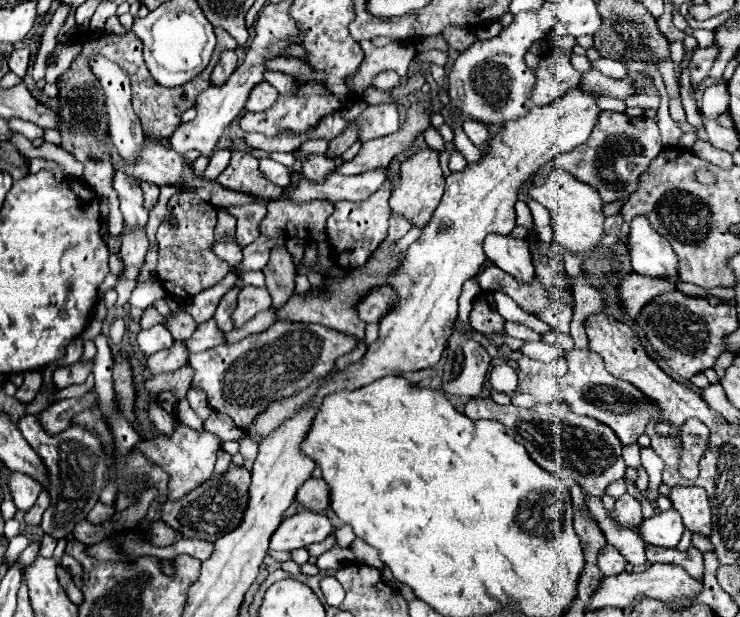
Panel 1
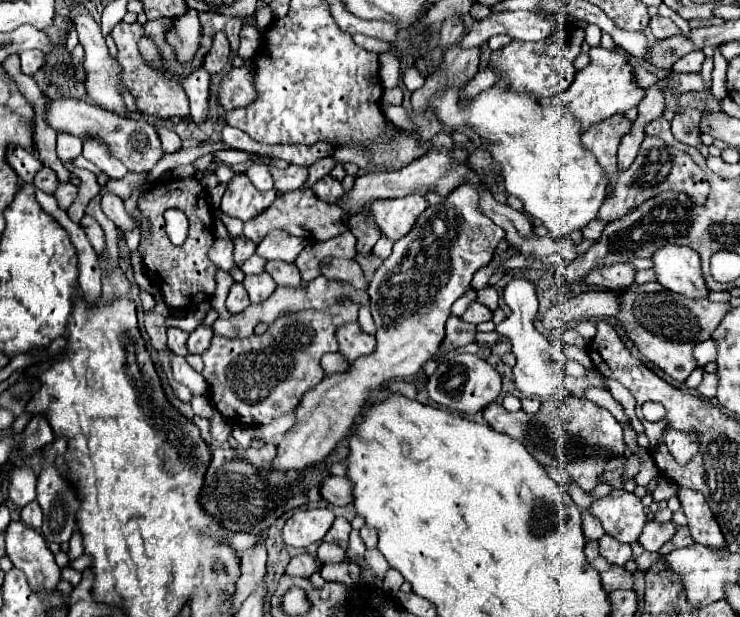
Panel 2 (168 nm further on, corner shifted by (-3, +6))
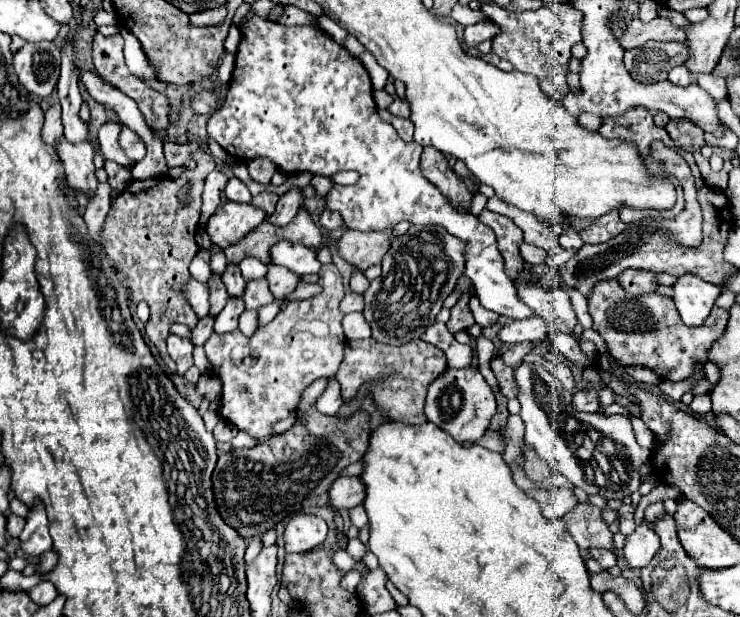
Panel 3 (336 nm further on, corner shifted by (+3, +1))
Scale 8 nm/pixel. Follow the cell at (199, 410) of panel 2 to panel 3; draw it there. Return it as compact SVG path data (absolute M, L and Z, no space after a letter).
M170 335L168 337L168 353L174 359L176 367L178 367L178 375L184 377L184 373L194 365L192 361L192 343L190 339L178 337L178 335Z

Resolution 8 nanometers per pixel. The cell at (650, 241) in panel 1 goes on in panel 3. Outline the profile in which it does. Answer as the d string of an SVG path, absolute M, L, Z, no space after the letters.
M684 273L672 285L672 301L686 325L700 325L708 317L716 297L720 295L720 287L706 283L702 277L694 273Z

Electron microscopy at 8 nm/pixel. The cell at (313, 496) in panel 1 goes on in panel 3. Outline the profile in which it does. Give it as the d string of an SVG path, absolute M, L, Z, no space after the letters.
M338 477L328 489L328 497L334 509L352 509L364 501L364 485L360 477Z

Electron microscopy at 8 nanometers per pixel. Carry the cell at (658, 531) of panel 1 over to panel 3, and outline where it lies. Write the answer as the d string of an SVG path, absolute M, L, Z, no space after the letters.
M646 523L638 525L636 531L632 535L626 537L626 545L624 545L624 555L630 563L630 567L646 567L650 563L650 559L656 555L656 551L660 549L660 537L646 527Z

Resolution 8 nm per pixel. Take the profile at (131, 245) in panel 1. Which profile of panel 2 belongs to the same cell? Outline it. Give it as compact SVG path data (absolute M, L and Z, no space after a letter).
M106 186L100 188L100 206L102 206L102 212L122 230L130 230L134 228L134 220L126 214L124 210L124 202L120 196L108 192Z

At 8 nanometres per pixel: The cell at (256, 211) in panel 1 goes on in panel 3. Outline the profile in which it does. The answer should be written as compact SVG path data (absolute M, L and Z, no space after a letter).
M228 263L226 273L222 275L222 281L224 281L224 285L226 285L226 289L228 289L228 293L232 297L240 297L244 293L246 281L242 279L242 273L240 273L238 263Z

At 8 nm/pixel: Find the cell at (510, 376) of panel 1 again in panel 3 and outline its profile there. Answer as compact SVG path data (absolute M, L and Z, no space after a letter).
M520 343L520 345L512 347L510 351L502 353L502 359L504 359L504 363L506 363L506 365L516 367L516 365L518 365L518 363L524 359L524 355L532 351L532 347L534 347L534 343Z

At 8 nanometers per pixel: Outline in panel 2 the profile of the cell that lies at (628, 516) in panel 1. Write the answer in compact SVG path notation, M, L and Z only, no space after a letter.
M612 490L608 496L594 500L590 514L600 520L606 534L626 544L636 542L646 524L646 514L640 498L626 490Z

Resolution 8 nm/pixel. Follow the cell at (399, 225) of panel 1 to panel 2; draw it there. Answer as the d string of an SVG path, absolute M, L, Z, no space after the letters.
M380 238L378 242L376 242L376 246L374 246L374 254L378 256L378 258L382 258L382 260L386 260L388 256L390 256L390 250L392 250L392 240L386 240L386 238Z

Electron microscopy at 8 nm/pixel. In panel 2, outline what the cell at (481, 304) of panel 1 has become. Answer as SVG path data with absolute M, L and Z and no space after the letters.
M472 302L472 304L466 308L466 312L460 316L460 320L462 320L462 322L470 322L470 324L488 322L488 320L492 320L492 312L490 312L486 306L482 306L482 304L478 304L478 302Z

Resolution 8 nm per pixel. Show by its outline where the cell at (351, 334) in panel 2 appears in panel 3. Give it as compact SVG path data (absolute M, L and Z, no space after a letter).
M362 339L362 341L346 343L344 359L336 373L336 381L340 383L342 399L346 401L346 399L352 399L352 395L356 395L360 385L366 383L368 379L376 379L376 377L380 379L380 375L392 375L392 379L380 379L378 387L372 387L370 395L392 421L418 425L418 423L426 423L424 399L426 399L428 383L432 383L432 379L436 379L436 375L440 375L444 369L446 369L446 357L442 349L422 339L404 343L400 347L382 345L382 343L376 343L374 339Z

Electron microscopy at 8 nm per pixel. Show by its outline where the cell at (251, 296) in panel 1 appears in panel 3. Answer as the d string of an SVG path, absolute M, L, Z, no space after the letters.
M256 279L256 281L248 281L242 299L244 299L246 309L258 309L264 303L270 303L274 297L268 289L268 281L266 279Z

